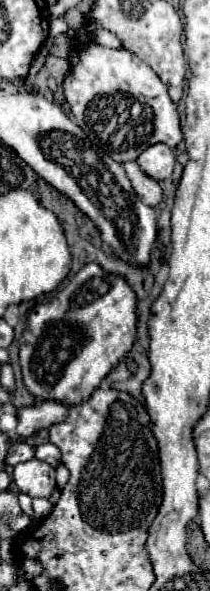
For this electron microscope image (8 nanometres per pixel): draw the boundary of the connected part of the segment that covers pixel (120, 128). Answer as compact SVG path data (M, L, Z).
M88 41L74 47L68 61L70 67L64 75L62 89L70 115L90 141L114 157L114 161L134 161L154 143L166 143L174 149L182 141L178 109L172 103L166 85L134 53Z

